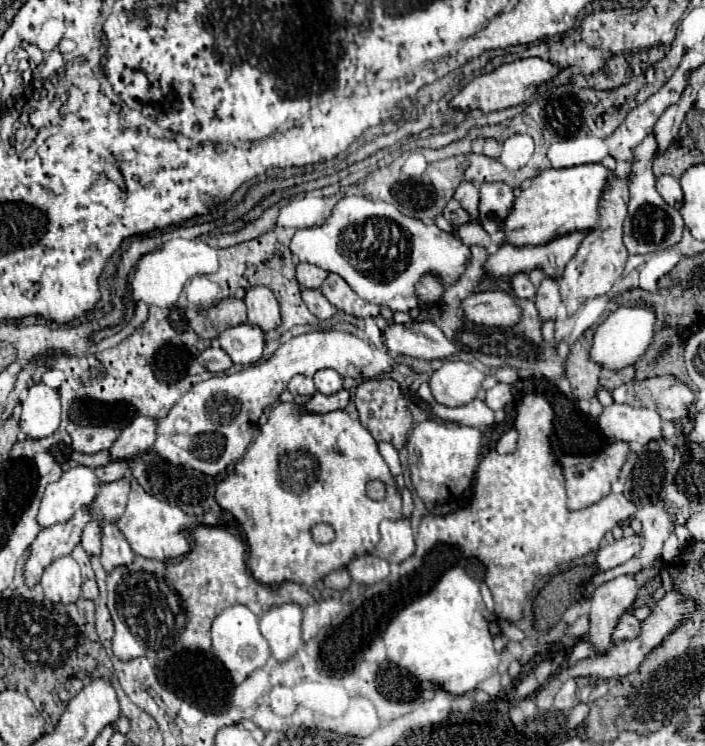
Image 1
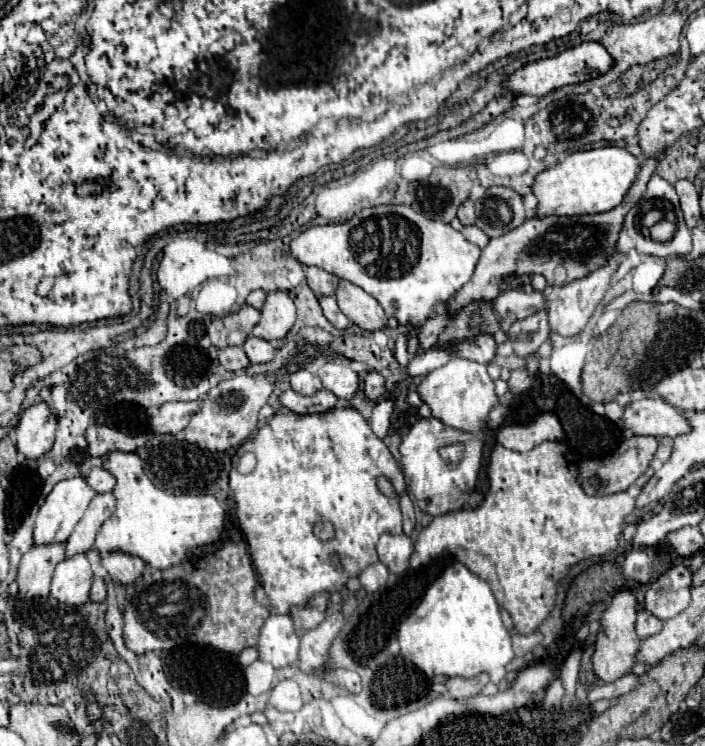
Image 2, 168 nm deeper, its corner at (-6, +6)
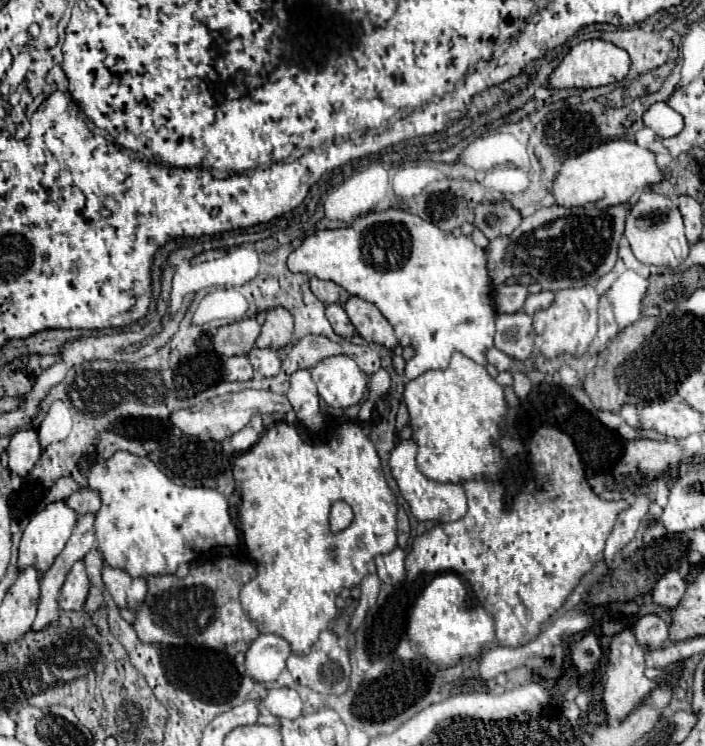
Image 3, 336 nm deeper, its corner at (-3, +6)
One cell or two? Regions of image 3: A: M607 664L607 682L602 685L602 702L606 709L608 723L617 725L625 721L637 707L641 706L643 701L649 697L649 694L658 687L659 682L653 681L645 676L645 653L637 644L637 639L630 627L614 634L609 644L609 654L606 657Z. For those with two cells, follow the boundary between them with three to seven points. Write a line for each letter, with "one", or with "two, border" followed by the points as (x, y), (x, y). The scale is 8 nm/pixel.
A: one

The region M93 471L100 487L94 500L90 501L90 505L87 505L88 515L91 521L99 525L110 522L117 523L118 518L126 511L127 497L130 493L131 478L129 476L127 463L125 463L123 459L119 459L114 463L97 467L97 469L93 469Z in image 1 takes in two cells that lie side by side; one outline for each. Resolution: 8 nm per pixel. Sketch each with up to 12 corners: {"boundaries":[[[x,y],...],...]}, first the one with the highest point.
{"boundaries":[[[123,459],[93,469],[98,484],[129,476]],[[130,476],[100,485],[87,505],[91,521],[117,523],[127,508]]]}

